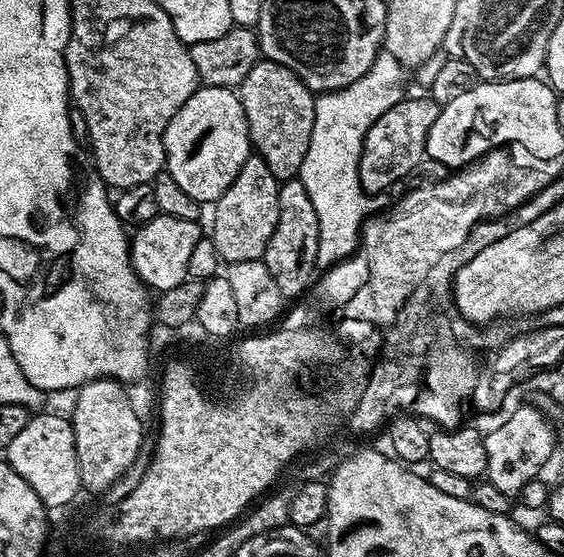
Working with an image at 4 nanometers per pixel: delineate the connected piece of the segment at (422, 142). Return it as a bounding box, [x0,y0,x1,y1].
[358,96,439,192]

